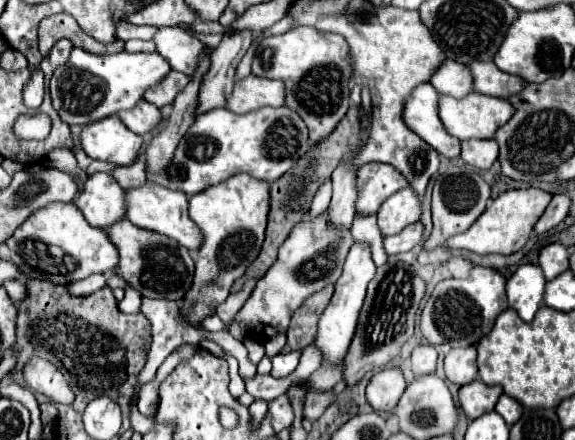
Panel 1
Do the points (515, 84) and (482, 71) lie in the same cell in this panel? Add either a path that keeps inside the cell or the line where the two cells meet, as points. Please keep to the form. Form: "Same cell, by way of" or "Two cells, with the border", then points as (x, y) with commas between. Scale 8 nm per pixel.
Same cell, by way of (496, 78)

